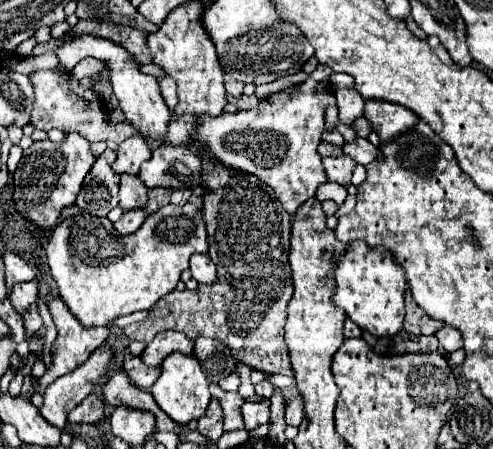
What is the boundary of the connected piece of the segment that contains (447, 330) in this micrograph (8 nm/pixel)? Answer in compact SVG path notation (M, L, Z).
M445 325L435 337L439 339L441 349L443 349L445 353L453 353L453 351L457 351L457 349L463 347L463 337L461 337L459 329L455 329L453 325Z

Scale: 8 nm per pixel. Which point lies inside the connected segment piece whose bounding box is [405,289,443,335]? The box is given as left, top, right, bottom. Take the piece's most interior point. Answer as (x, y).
(416, 322)

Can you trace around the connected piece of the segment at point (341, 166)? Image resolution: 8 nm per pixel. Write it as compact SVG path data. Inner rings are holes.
M343 155L343 157L325 157L323 165L325 165L329 181L335 181L335 183L339 183L343 187L347 187L351 183L351 171L355 167L355 161L349 155Z

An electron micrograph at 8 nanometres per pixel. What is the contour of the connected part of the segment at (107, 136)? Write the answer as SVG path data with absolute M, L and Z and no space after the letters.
M59 65L53 71L37 71L29 75L33 89L35 89L35 105L31 111L31 125L35 129L61 129L65 133L79 133L83 135L89 143L93 141L111 141L115 145L123 143L125 139L135 135L135 129L129 121L121 121L121 123L113 123L109 121L103 101L97 93L93 93L93 89L85 89L79 85L79 79L75 79L71 75L69 69L65 69L63 65Z

